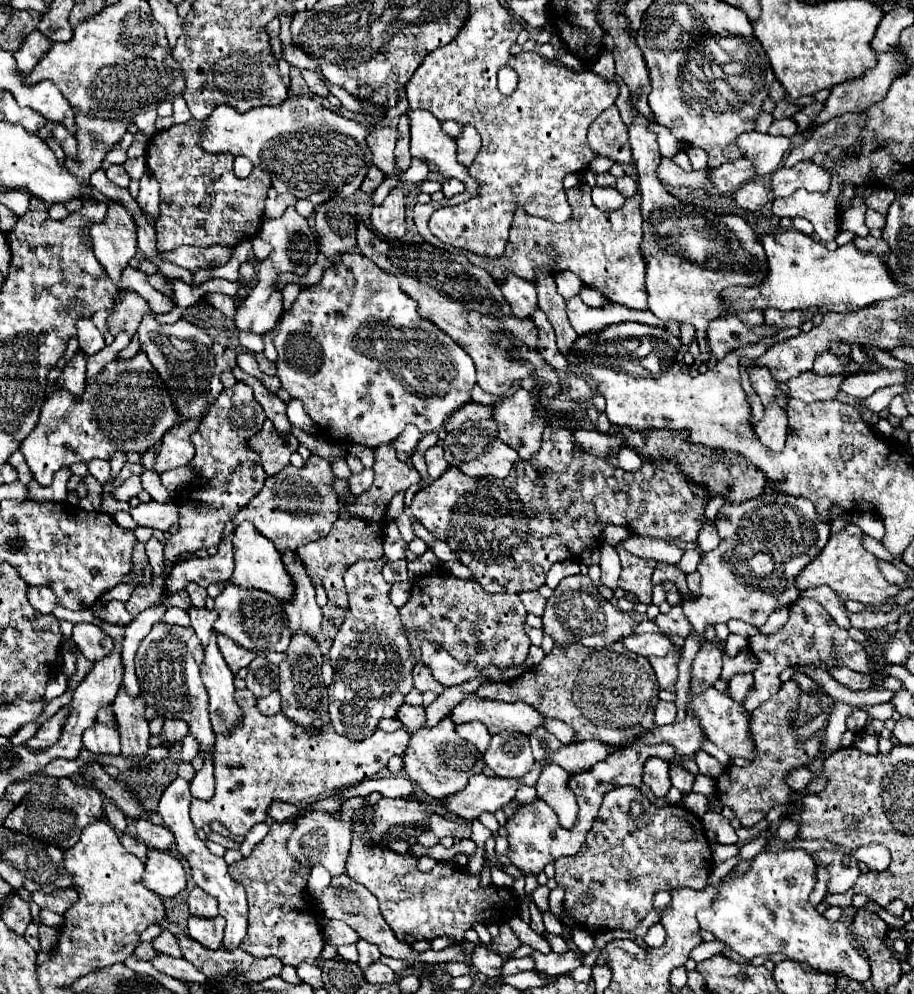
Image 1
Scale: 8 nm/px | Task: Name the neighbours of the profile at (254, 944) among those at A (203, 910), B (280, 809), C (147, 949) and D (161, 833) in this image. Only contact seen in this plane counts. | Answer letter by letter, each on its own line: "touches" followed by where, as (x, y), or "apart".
A: apart
B: touches (285, 820)
C: apart
D: apart

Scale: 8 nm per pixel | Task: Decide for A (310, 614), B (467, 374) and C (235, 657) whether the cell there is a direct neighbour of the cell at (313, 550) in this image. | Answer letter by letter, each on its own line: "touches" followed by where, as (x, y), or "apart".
A: touches (300, 560)
B: touches (383, 443)
C: apart

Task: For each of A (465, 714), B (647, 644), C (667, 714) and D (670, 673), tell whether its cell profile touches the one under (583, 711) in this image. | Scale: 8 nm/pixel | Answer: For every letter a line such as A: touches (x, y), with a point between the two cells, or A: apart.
A: touches (511, 702)
B: touches (631, 650)
C: touches (653, 713)
D: touches (654, 673)

